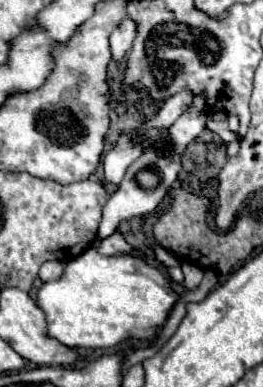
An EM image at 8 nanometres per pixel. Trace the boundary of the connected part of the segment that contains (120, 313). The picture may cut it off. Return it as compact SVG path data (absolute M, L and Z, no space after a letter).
M93 247L77 255L77 259L67 261L65 271L55 281L45 281L37 291L37 307L45 313L47 335L57 339L67 347L85 347L85 349L105 349L115 347L117 343L135 337L135 339L151 339L155 329L167 319L173 303L177 301L175 291L169 287L167 279L141 257L119 255L119 257L103 257Z

